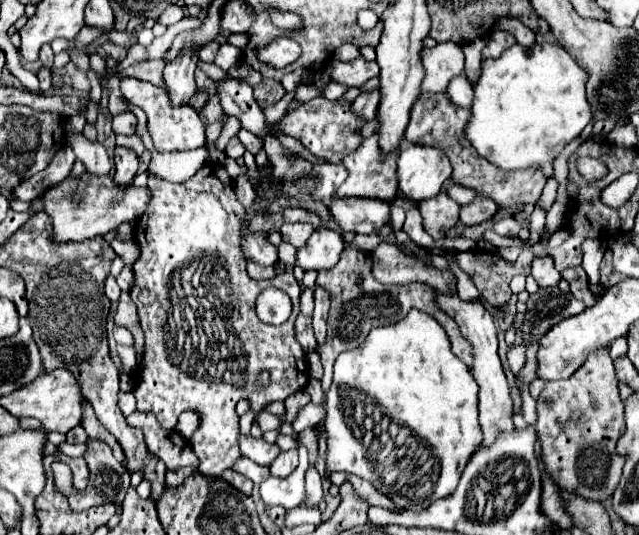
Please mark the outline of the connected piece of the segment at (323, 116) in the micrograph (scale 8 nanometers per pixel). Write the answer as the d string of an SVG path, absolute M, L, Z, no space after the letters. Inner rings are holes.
M315 97L315 99L307 101L303 105L303 109L279 119L275 123L275 127L287 135L299 139L305 145L305 149L309 149L313 155L325 157L331 163L341 163L349 153L353 153L363 143L361 129L365 127L365 123L367 121L363 117L359 117L357 113L351 111L351 101L343 101L343 99L329 101L325 97Z

